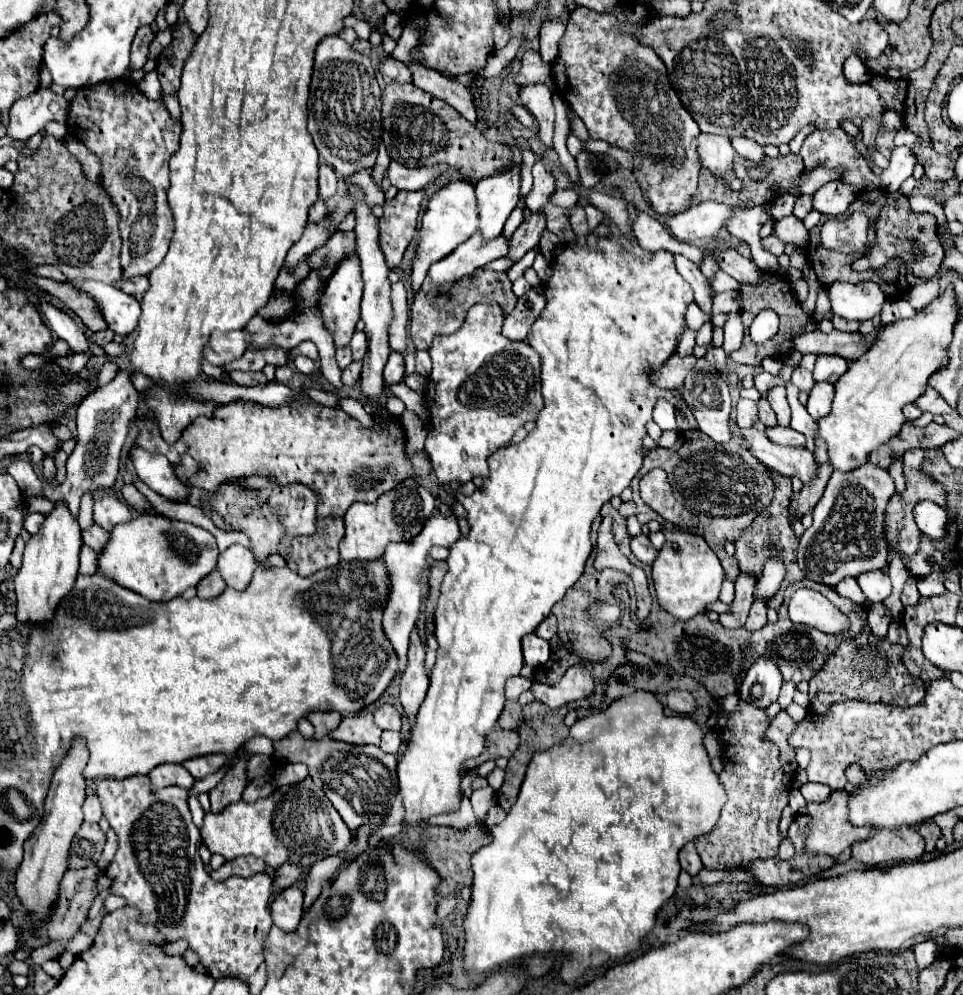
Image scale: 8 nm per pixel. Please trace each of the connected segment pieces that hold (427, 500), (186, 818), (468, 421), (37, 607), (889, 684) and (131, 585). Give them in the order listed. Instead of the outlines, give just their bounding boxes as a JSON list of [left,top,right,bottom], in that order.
[[340,478,436,562],[96,776,274,978],[426,303,542,484],[14,502,82,622],[810,626,926,714],[98,512,218,602]]

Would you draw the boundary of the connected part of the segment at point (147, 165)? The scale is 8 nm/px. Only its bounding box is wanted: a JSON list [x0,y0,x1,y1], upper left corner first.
[68,78,182,278]

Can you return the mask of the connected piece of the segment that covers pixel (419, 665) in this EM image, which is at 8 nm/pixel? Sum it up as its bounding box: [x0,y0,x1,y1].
[400,628,428,718]

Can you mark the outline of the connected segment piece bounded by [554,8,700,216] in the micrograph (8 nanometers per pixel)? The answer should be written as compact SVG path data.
M576 8L566 24L566 34L560 40L560 54L554 64L556 86L568 106L582 118L590 138L604 140L610 146L626 150L634 158L634 176L640 184L644 200L658 216L672 216L688 210L698 190L700 160L696 152L696 140L700 134L698 124L686 112L680 98L668 82L668 74L660 58L652 48L640 46L634 36L624 36L618 30L612 14L600 14L588 8Z

